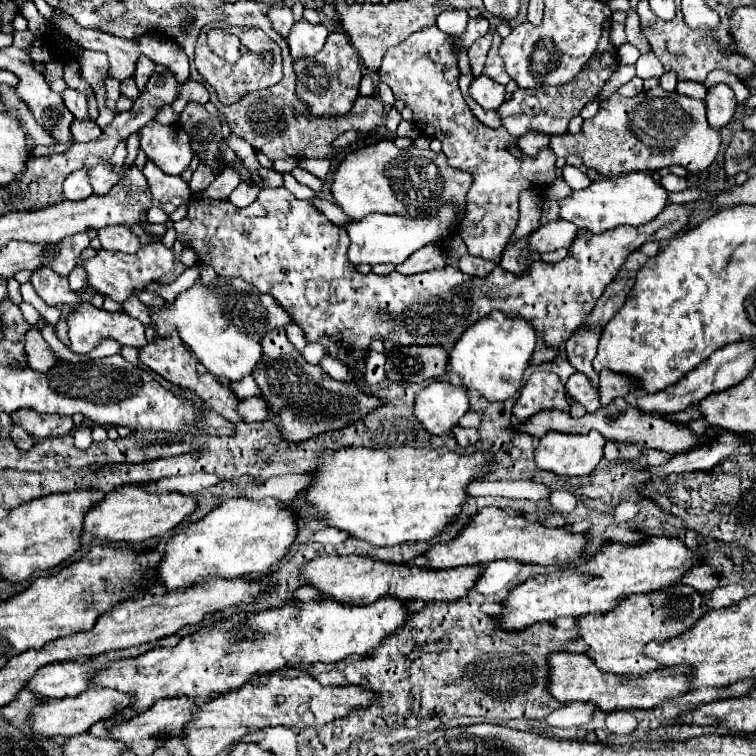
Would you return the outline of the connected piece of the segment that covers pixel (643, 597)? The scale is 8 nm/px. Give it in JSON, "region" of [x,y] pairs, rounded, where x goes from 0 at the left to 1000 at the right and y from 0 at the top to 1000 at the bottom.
{"region":[[[894,772],[876,783],[862,786],[836,786],[815,802],[815,807],[799,812],[778,812],[765,817],[767,844],[778,852],[778,868],[799,889],[810,892],[854,892],[868,884],[876,884],[868,873],[860,873],[852,865],[852,854],[860,847],[886,847],[907,836],[921,820],[937,810],[931,788],[923,786],[915,775]]]}

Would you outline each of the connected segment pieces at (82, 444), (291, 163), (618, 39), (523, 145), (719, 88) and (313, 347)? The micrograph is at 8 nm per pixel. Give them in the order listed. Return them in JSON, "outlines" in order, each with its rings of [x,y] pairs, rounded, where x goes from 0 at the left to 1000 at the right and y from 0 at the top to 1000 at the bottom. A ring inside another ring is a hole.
{"outlines":[[[[103,563],[101,569],[98,569],[98,587],[101,587],[101,593],[106,593],[106,595],[114,595],[119,587],[122,587],[122,566],[116,566],[116,563]]],[[[382,206],[361,213],[361,224],[370,229],[376,228],[384,229],[393,220],[394,220],[393,210]]],[[[810,29],[807,34],[807,56],[820,63],[823,58],[828,58],[828,45],[825,45],[825,32],[817,32],[817,29]]],[[[698,175],[693,180],[685,183],[685,193],[696,206],[709,206],[717,196],[722,196],[728,190],[728,180],[714,177],[714,175]]],[[[947,111],[947,114],[937,116],[937,124],[934,124],[931,135],[934,135],[937,164],[947,172],[960,167],[974,148],[971,122],[960,111]]],[[[407,455],[402,463],[399,463],[399,471],[410,479],[410,481],[421,481],[429,471],[431,471],[431,463],[426,455]]]]}

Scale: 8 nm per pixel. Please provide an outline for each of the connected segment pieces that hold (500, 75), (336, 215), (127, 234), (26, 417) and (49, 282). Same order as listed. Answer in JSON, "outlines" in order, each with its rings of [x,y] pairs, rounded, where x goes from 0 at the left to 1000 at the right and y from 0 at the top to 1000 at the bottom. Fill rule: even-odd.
{"outlines":[[[[656,42],[656,45],[653,45],[653,53],[651,53],[651,63],[648,63],[648,69],[646,69],[646,79],[643,79],[640,98],[648,101],[651,106],[656,106],[659,111],[669,114],[669,111],[675,108],[675,101],[669,98],[667,85],[664,85],[664,77],[661,77],[661,71],[659,71],[661,56],[664,56],[664,48]]],[[[415,262],[413,265],[413,270],[437,291],[437,294],[442,294],[444,299],[458,299],[460,294],[463,294],[463,288],[450,278],[450,272],[444,272],[444,270],[439,270],[439,267],[434,267],[434,265],[423,265],[423,262]]],[[[140,299],[130,304],[130,315],[135,320],[138,331],[159,331],[169,336],[180,336],[185,331],[188,320],[177,307],[172,307],[169,299]]],[[[26,542],[13,548],[16,558],[29,563],[45,579],[74,579],[93,574],[98,566],[95,553],[77,548],[48,548],[45,542]]],[[[63,354],[45,357],[45,362],[40,365],[40,373],[45,376],[48,389],[63,405],[79,405],[79,402],[98,405],[103,399],[103,389],[93,384],[90,368],[74,362],[71,357],[63,357]]]]}

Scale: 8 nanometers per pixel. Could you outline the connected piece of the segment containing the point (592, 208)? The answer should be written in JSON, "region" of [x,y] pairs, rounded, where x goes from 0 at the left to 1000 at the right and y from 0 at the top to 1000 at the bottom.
{"region":[[[836,228],[815,235],[794,235],[778,249],[757,251],[751,262],[741,262],[741,288],[759,294],[765,302],[772,302],[783,310],[796,310],[815,299],[847,299],[862,294],[884,270],[881,251],[862,238],[857,228]]]}

